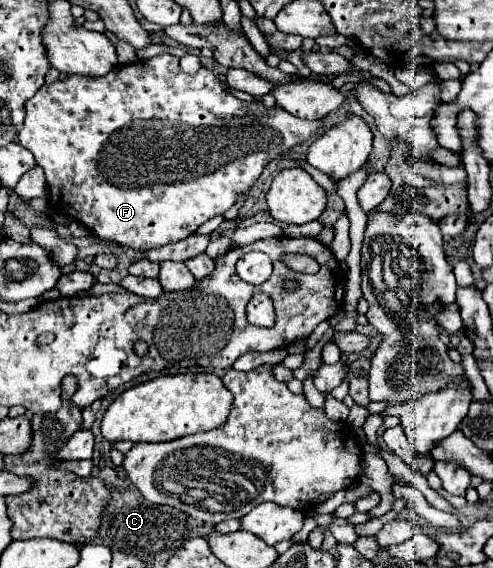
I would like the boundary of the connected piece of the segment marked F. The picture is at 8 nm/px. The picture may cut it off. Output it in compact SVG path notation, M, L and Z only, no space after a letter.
M164 53L164 55L156 55L152 59L136 61L132 65L116 65L108 75L98 77L98 79L90 79L90 77L82 77L82 75L70 75L66 81L58 79L50 87L46 87L46 85L40 87L38 93L26 101L26 121L24 121L22 131L18 133L18 139L20 139L20 145L24 145L34 155L36 163L46 173L48 203L50 203L52 211L76 219L78 223L82 223L86 229L90 229L100 239L110 239L110 241L122 243L130 249L144 251L144 249L154 249L154 247L162 247L162 245L186 239L208 219L226 213L232 205L236 205L236 201L242 195L250 193L252 185L256 183L256 179L262 175L264 167L272 159L284 155L286 151L292 151L296 145L310 139L322 127L324 127L322 119L316 119L316 121L298 119L296 115L282 111L278 105L268 109L258 99L256 101L242 101L242 99L234 97L224 87L224 83L220 81L220 77L214 71L202 67L198 73L188 75L180 69L178 57Z

